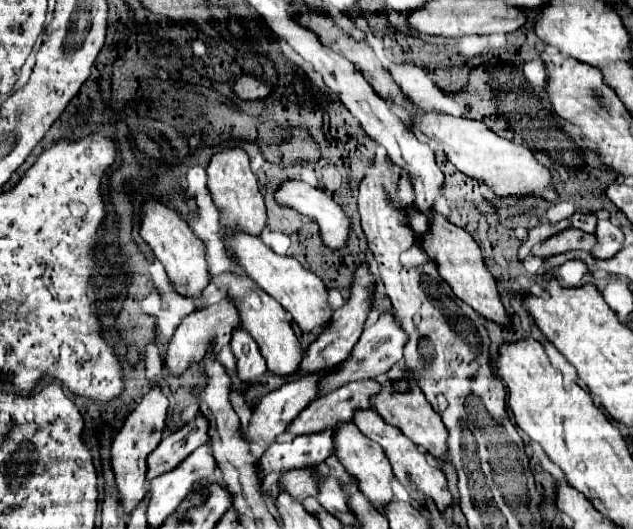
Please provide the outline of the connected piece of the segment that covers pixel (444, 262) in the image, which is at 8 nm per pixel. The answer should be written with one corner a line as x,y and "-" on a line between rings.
431,209
431,215
433,215
433,219
429,223
429,233
425,233
425,237
421,237
421,247
425,247
425,253
429,253
429,257
433,257
441,277
451,285
453,293
461,301
471,305
479,315
483,315
485,319
491,319
499,325
509,325
505,307
501,305
501,299
499,299
499,293
495,287
495,279
485,267
481,249
475,243
475,239
461,227
453,225
443,215
439,215
435,209

